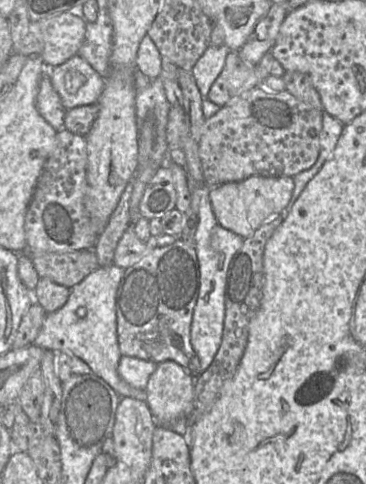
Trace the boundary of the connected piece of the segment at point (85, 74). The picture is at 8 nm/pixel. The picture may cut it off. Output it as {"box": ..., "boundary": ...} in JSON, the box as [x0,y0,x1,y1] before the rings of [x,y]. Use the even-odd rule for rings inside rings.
{"box":[47,54,105,110],"boundary":[[[79,54],[47,72],[66,110],[98,102],[105,80]]]}

